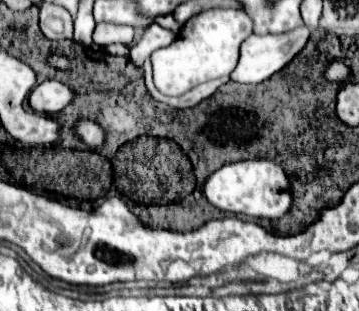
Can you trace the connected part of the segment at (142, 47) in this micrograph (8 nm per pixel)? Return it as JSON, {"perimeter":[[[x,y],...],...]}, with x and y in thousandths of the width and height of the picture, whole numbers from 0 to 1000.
{"perimeter":[[[421,74],[421,80],[404,93],[393,132],[365,158],[365,177],[359,177],[359,183],[365,183],[365,196],[370,196],[376,209],[398,209],[398,196],[404,196],[426,164],[476,145],[487,125],[493,125],[493,113],[487,113],[482,100],[454,93],[454,87],[443,87],[437,74]]]}

